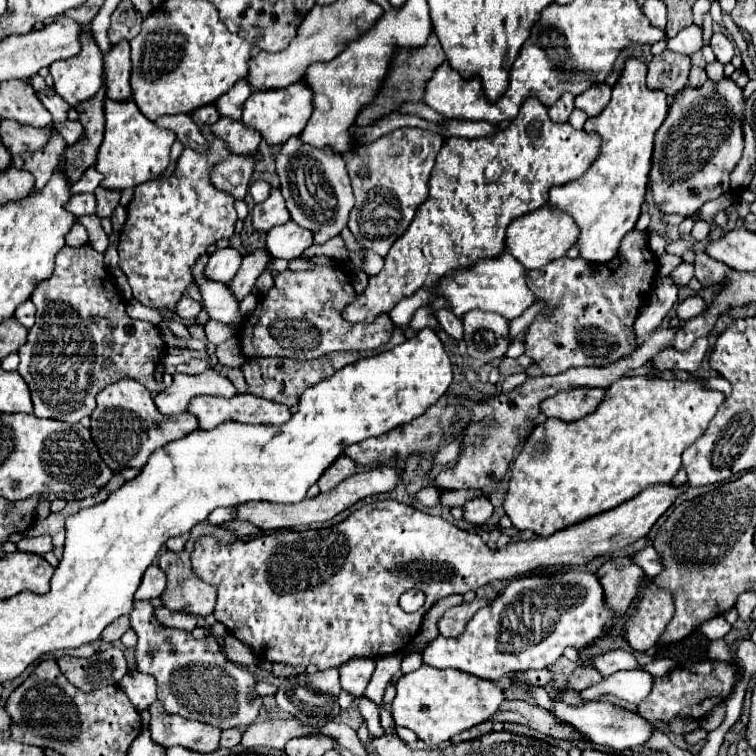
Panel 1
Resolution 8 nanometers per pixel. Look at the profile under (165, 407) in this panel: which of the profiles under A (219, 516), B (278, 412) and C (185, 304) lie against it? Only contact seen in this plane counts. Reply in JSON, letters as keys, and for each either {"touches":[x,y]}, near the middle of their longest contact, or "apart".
{"A":"apart","B":{"touches":[210,396]},"C":"apart"}

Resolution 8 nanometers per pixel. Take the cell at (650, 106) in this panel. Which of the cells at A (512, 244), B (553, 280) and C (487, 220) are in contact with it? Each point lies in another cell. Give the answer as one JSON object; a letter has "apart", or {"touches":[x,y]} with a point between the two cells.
{"A":{"touches":[570,216]},"B":{"touches":[614,255]},"C":{"touches":[585,170]}}

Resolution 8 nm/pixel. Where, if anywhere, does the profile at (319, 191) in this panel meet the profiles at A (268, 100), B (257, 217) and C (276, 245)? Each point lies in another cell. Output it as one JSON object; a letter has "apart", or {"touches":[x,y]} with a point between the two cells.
{"A":{"touches":[289,138]},"B":{"touches":[285,203]},"C":{"touches":[304,228]}}

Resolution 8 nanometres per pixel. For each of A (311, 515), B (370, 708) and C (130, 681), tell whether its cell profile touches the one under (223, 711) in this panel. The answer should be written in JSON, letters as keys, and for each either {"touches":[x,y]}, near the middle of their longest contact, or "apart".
{"A":"apart","B":"apart","C":{"touches":[151,677]}}

